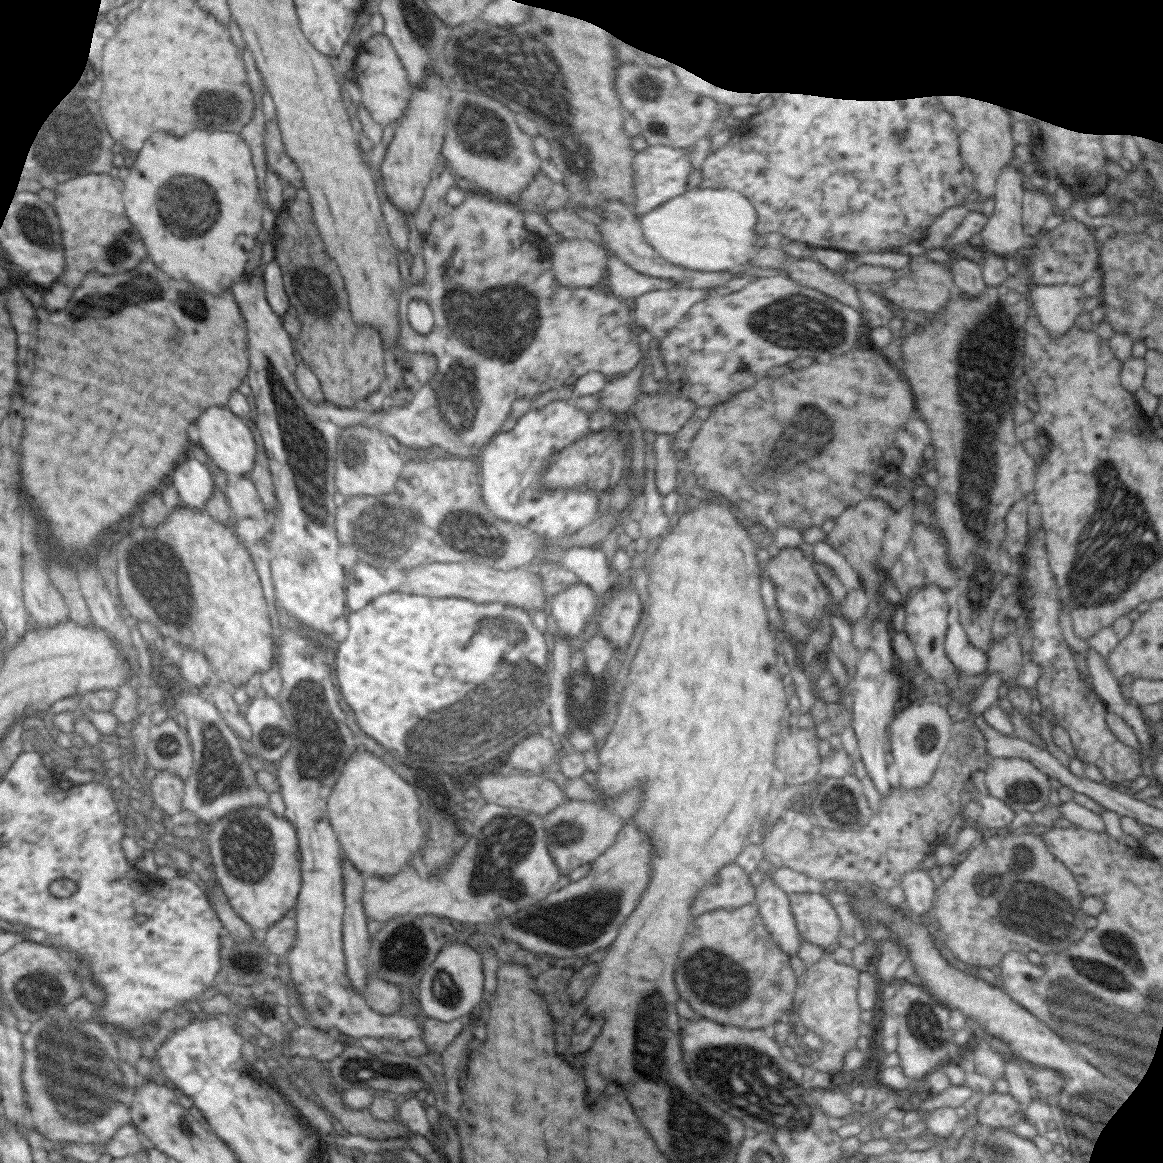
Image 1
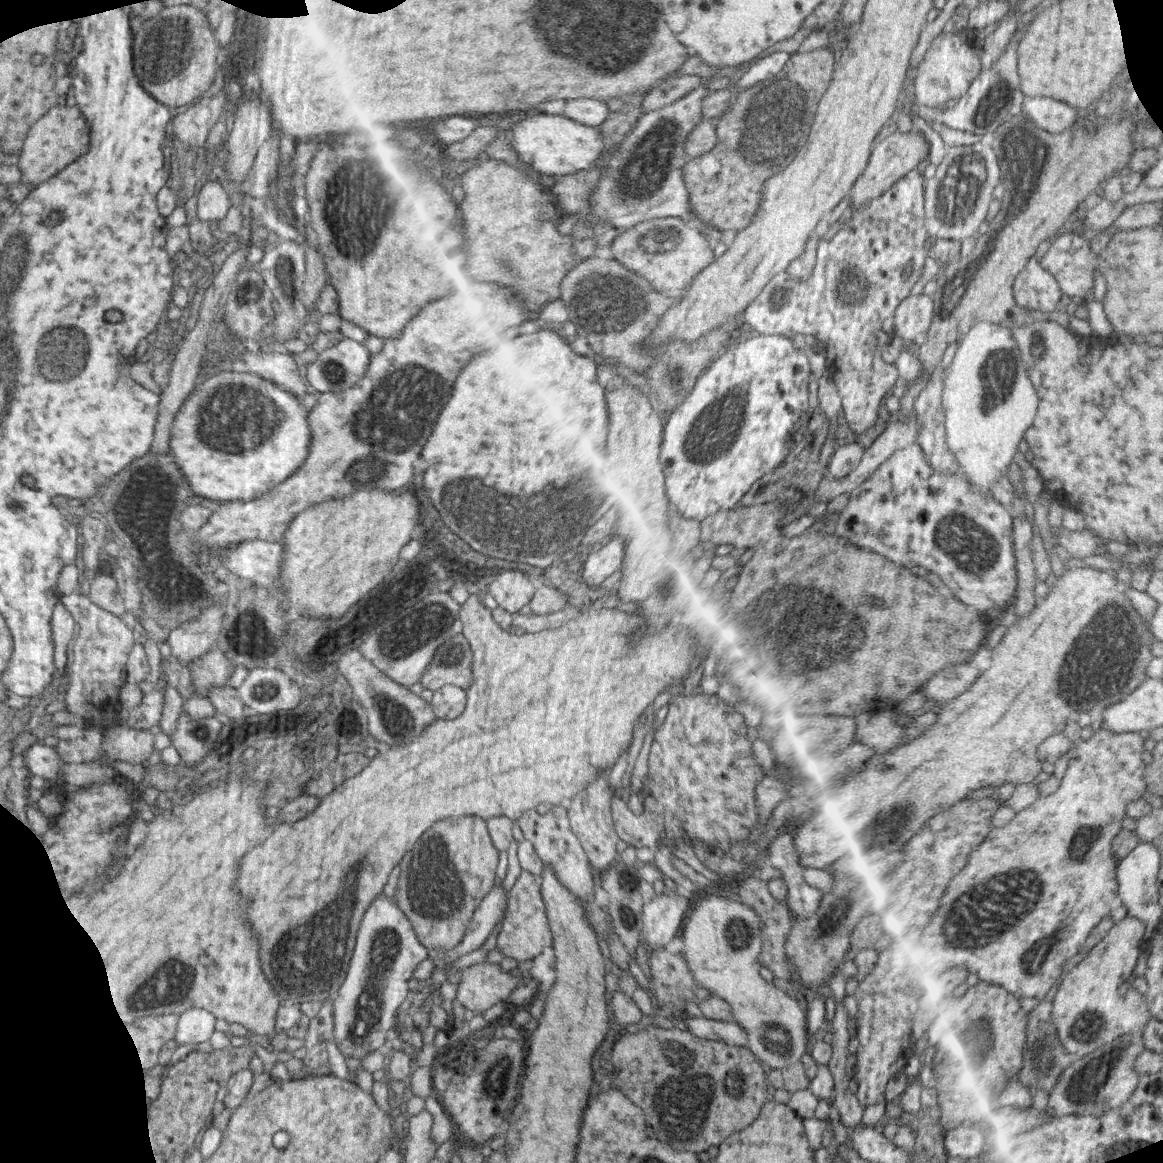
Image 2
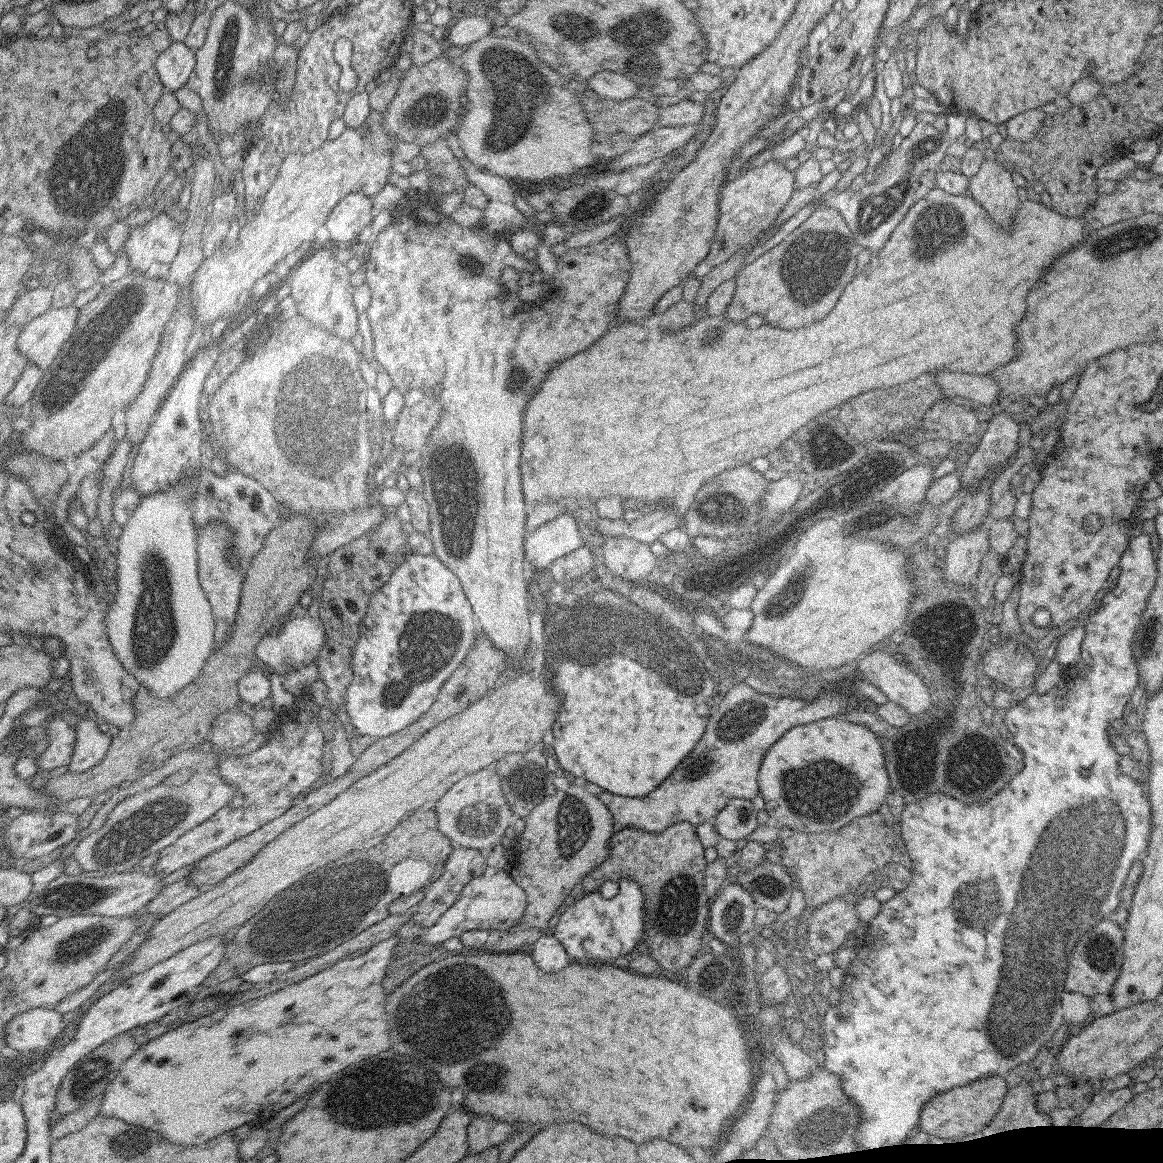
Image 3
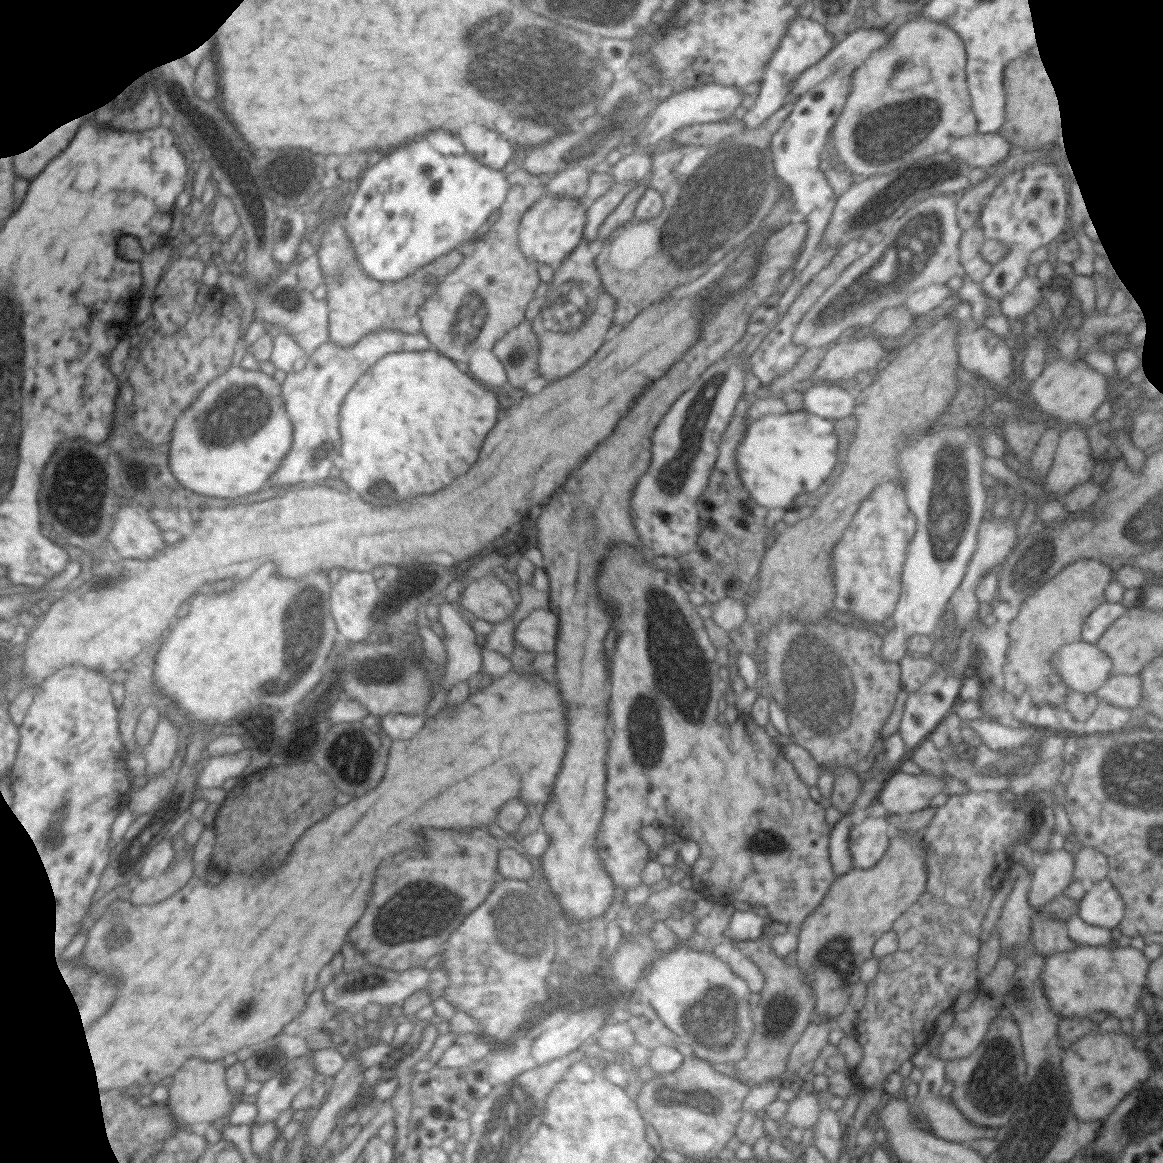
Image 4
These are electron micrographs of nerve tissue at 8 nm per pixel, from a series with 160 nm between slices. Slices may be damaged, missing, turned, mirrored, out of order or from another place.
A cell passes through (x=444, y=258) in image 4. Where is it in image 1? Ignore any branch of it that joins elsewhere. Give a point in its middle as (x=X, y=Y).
(x=203, y=582)

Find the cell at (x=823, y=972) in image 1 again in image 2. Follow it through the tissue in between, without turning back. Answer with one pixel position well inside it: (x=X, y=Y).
(x=481, y=984)

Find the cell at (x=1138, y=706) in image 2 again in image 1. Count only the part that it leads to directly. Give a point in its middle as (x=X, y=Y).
(x=1056, y=307)

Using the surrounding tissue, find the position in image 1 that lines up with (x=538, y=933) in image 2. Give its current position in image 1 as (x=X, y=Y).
(x=833, y=921)

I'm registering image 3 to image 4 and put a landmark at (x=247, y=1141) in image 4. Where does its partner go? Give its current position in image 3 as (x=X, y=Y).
(x=977, y=96)

